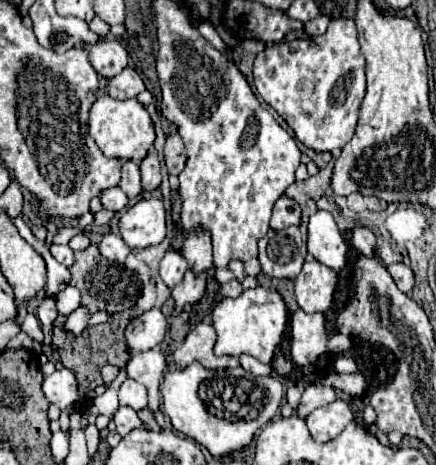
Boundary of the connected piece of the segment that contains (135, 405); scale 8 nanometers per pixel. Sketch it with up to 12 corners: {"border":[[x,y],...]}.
{"border":[[135,380],[119,388],[119,404],[147,408],[147,390]]}

